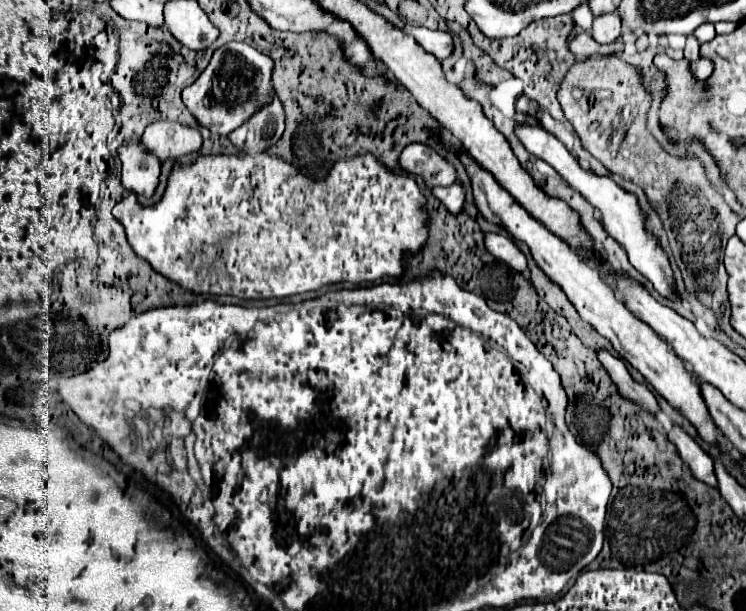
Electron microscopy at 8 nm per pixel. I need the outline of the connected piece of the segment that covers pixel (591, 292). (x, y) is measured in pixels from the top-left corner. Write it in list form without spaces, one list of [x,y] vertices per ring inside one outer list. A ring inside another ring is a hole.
[[[460,154],[460,160],[466,166],[466,172],[472,180],[474,202],[476,202],[480,214],[486,220],[506,228],[512,238],[526,242],[532,250],[536,264],[546,272],[546,276],[552,282],[556,282],[566,292],[568,300],[576,306],[580,318],[590,322],[602,336],[606,336],[612,342],[612,346],[616,348],[616,352],[622,358],[626,358],[632,364],[632,368],[636,368],[658,394],[662,394],[674,408],[678,408],[696,426],[702,440],[714,444],[716,442],[716,426],[714,426],[714,422],[708,420],[708,410],[702,400],[698,380],[694,374],[690,374],[684,368],[684,362],[672,352],[672,348],[648,324],[644,324],[640,318],[636,318],[624,306],[624,302],[620,298],[616,298],[614,290],[600,278],[600,274],[596,274],[596,268],[586,266],[586,262],[582,262],[568,248],[568,244],[564,240],[554,236],[546,226],[542,226],[522,206],[518,206],[518,202],[504,188],[500,188],[500,184],[492,178],[492,174],[482,170],[474,162],[472,156]]]

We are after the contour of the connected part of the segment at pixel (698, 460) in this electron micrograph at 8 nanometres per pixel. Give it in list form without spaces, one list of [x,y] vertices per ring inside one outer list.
[[[672,424],[672,430],[668,432],[670,442],[678,448],[682,460],[690,466],[692,474],[696,474],[698,480],[708,482],[710,486],[716,486],[716,474],[714,474],[714,462],[712,458],[696,444],[696,440],[678,424]]]

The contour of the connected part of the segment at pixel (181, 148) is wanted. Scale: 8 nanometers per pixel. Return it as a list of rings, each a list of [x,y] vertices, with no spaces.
[[[152,122],[142,136],[146,148],[156,154],[162,162],[166,158],[178,160],[190,152],[200,150],[202,136],[200,130],[190,128],[180,122]]]

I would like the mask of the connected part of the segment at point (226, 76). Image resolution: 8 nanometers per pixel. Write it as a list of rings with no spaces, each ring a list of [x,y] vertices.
[[[230,42],[218,48],[200,78],[182,90],[182,100],[204,128],[226,136],[242,126],[260,106],[270,102],[270,90],[272,60],[246,42]]]

